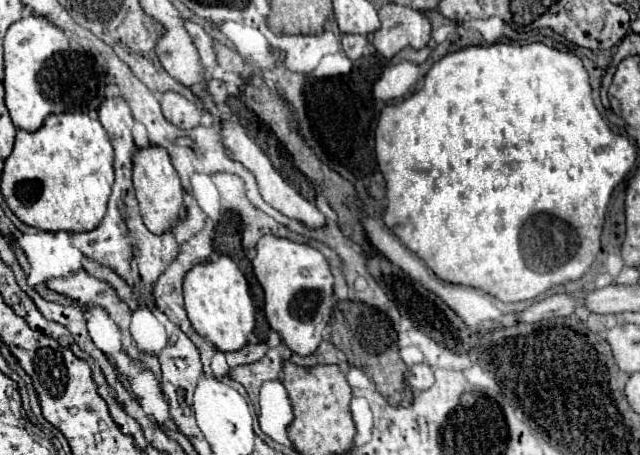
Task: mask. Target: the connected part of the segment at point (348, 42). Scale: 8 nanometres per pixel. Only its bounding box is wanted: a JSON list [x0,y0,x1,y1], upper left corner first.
[342,35,368,61]

